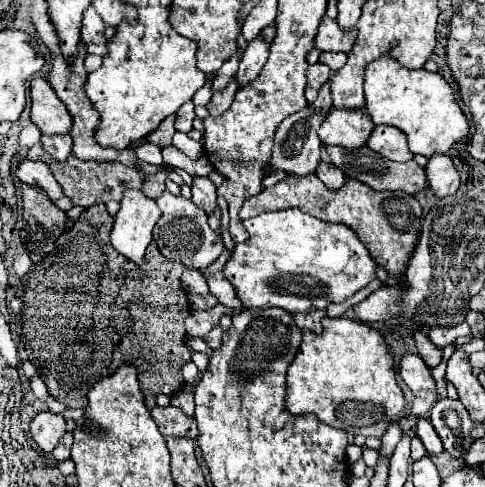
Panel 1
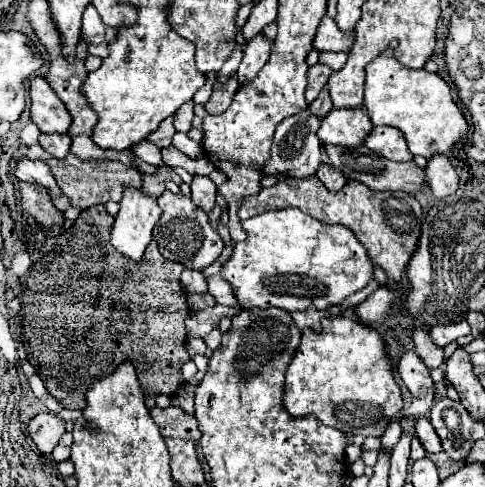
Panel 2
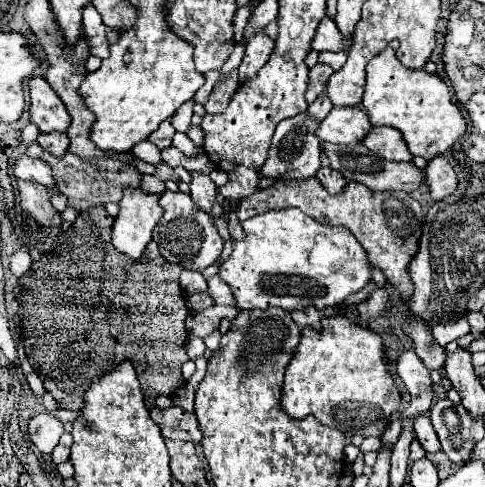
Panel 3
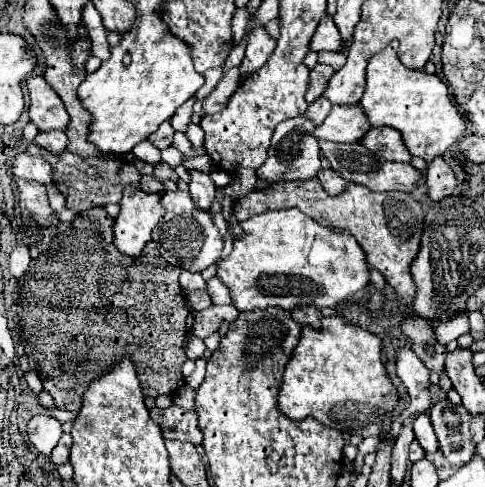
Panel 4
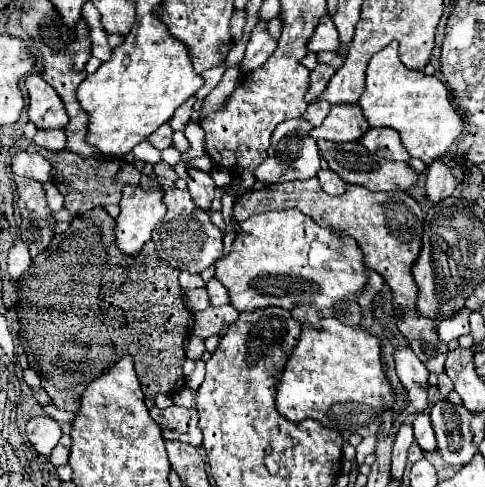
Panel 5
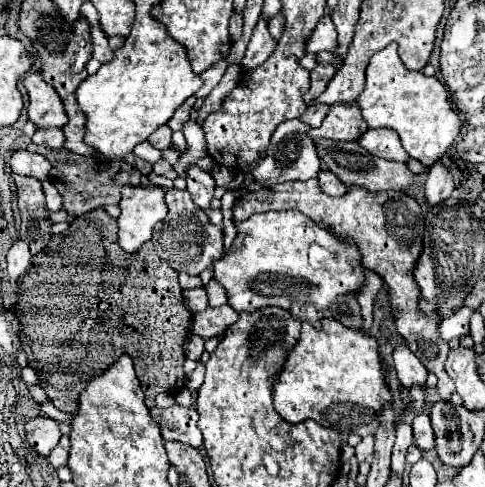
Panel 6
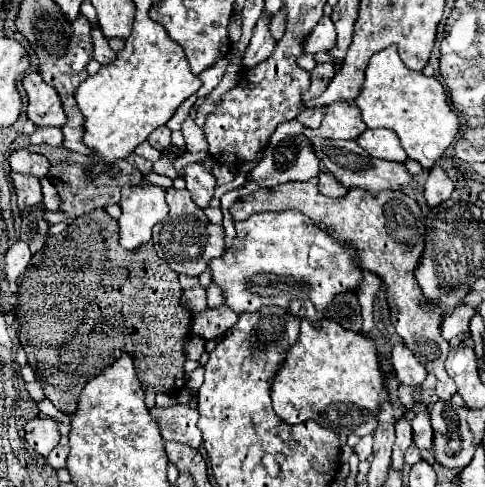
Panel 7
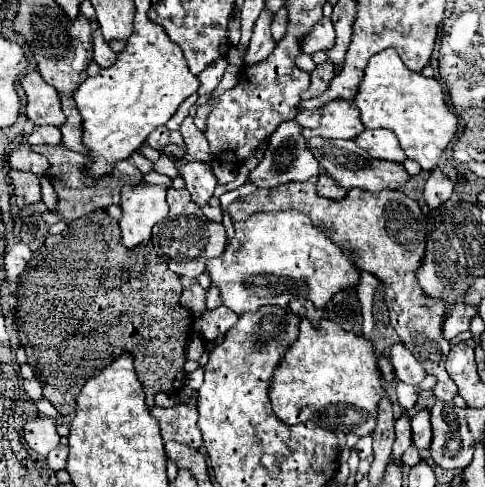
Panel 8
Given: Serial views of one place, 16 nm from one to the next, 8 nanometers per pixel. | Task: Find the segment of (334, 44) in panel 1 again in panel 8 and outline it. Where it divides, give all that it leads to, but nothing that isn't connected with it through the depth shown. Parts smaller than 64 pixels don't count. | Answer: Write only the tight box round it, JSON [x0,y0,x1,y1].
[304,18,336,54]

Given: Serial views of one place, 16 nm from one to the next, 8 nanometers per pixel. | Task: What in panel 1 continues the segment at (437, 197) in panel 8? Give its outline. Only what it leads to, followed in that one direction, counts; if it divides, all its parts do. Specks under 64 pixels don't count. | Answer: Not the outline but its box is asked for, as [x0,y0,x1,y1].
[426,154,460,198]

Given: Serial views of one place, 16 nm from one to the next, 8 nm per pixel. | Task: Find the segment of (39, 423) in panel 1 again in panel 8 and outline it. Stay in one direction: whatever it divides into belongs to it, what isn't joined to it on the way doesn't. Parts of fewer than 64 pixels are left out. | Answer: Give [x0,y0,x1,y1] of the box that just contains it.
[24,418,60,456]

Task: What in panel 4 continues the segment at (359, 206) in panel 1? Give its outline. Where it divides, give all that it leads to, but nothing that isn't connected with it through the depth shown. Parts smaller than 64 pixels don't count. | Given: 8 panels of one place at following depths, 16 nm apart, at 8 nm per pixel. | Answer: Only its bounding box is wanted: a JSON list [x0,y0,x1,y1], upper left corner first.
[236,178,424,306]

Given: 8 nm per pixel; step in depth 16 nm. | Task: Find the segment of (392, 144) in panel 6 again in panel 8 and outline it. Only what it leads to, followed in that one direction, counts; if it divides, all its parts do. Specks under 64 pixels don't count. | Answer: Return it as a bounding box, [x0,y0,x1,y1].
[354,130,406,162]

